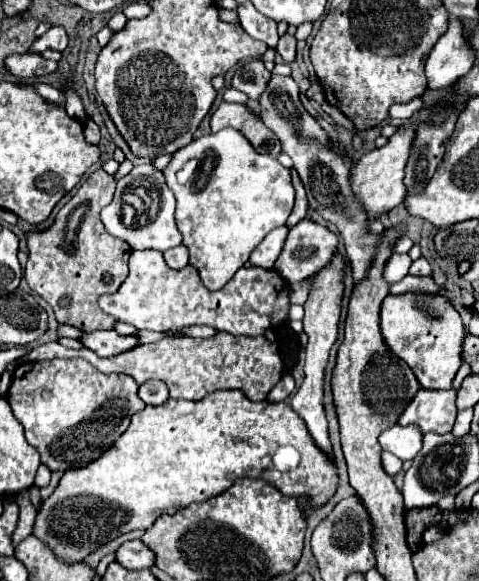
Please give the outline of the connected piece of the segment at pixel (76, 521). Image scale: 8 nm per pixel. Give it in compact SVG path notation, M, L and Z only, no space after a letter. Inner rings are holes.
M216 391L204 397L204 401L168 399L162 407L146 407L132 415L130 427L108 453L62 475L54 493L42 501L32 535L46 543L64 563L80 563L110 539L132 529L150 529L160 515L174 515L190 503L216 497L240 477L264 479L288 497L308 497L306 505L310 511L324 507L338 489L336 461L314 443L306 423L288 403L252 403L242 393Z

